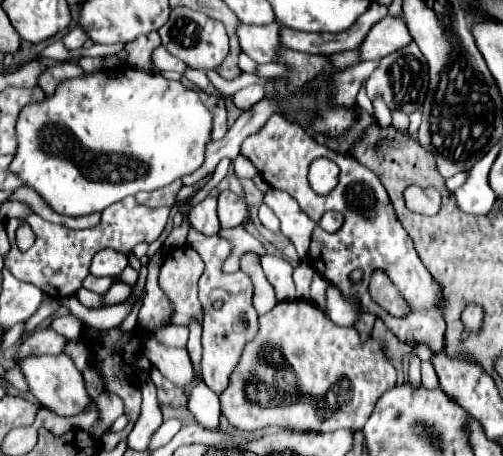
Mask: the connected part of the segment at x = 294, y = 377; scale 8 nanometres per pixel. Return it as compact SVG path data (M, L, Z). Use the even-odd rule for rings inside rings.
M280 301L266 315L260 315L258 321L258 335L246 343L228 387L218 395L222 415L238 431L252 433L264 427L284 427L290 431L358 431L368 421L380 395L396 385L396 369L384 353L382 343L376 339L362 341L354 327L334 325L312 301Z

